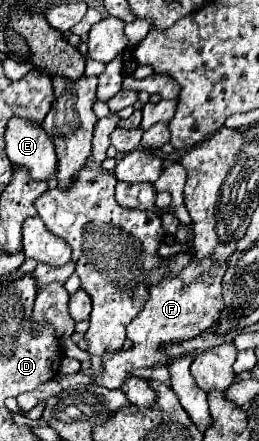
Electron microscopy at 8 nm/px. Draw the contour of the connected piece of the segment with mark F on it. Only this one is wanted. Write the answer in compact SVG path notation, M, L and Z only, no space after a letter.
M191 262L175 278L165 278L157 286L151 286L147 306L127 326L127 338L133 342L133 348L121 350L111 358L103 358L103 372L98 377L91 369L80 369L80 373L91 376L101 386L119 388L127 378L131 378L129 370L155 368L163 362L167 364L171 356L163 350L163 344L181 344L191 340L211 328L215 318L219 318L219 312L225 306L221 298L221 278L225 270L227 264L211 266L211 262L201 262L201 266L195 266L195 262Z

